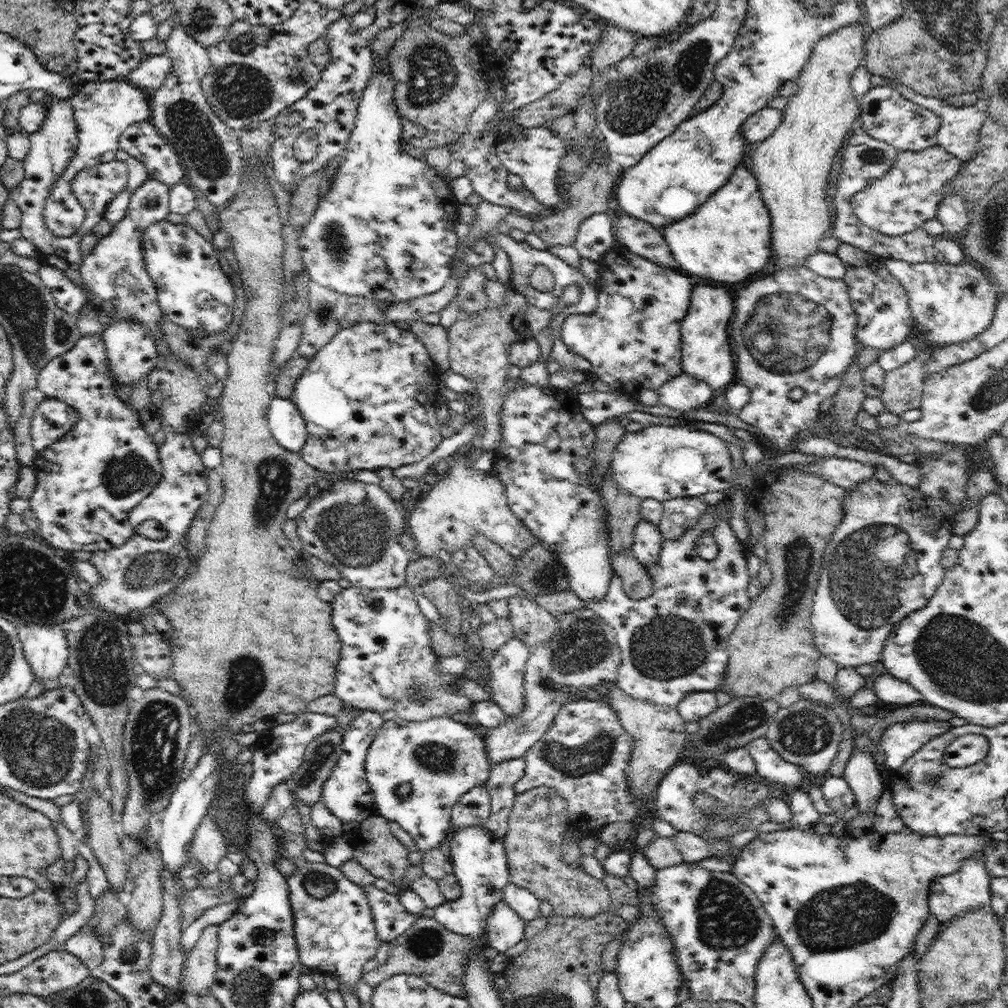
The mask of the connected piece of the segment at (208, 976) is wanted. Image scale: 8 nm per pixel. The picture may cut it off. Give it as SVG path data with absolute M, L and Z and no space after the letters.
M206 926L197 943L188 953L182 969L181 993L202 996L209 992L210 986L216 982L218 950L218 929L220 926Z

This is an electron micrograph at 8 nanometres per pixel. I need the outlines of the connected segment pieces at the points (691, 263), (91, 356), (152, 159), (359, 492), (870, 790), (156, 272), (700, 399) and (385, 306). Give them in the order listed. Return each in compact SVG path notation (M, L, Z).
M739 164L732 171L732 175L726 184L720 187L720 190L714 192L694 211L680 221L674 221L663 226L663 237L670 247L674 260L678 262L682 272L694 276L698 274L700 278L706 278L710 282L737 283L746 279L750 274L754 274L772 262L772 238L770 238L770 214L762 202L762 193L760 193L754 173L751 169Z
M101 334L81 336L67 354L46 364L38 376L37 387L48 398L66 402L80 414L72 430L46 449L37 451L31 466L37 483L28 499L30 514L36 518L40 528L37 537L55 548L96 553L126 544L134 534L134 527L129 521L130 512L156 488L162 478L158 444L144 429L138 411L118 397L115 385Z
M150 120L126 127L120 135L119 146L145 164L149 178L158 179L169 187L186 179L181 156Z
M338 479L331 482L330 489L322 490L318 497L311 498L306 509L295 518L297 533L303 550L340 571L342 579L353 585L368 589L400 588L408 584L410 558L408 551L400 545L400 534L406 526L406 499L394 500L381 485L369 484L358 480Z
M854 749L845 768L842 778L854 793L860 812L875 814L873 809L883 792L883 783L873 754Z
M167 220L146 226L142 234L144 266L156 285L164 317L186 329L221 334L232 321L235 288L212 246L190 225Z
M682 372L670 378L657 391L660 405L680 410L696 410L709 407L713 390L706 382Z
M449 278L444 287L434 294L417 296L408 302L381 302L363 298L362 295L339 294L336 290L314 281L309 281L310 310L302 321L302 337L300 339L297 353L313 359L322 346L328 344L330 340L343 330L351 328L357 322L376 322L380 325L387 323L406 325L411 321L422 320L430 313L440 313L454 298L459 287L456 278Z

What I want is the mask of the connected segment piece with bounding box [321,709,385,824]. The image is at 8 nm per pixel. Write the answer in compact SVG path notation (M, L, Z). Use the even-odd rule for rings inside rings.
M364 709L346 725L346 731L342 735L342 754L330 777L324 782L321 802L343 824L352 821L360 824L366 818L376 815L374 796L366 781L364 765L368 749L384 721L378 711Z

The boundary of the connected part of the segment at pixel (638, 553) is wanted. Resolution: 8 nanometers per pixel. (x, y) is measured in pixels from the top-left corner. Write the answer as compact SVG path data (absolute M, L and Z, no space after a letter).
M641 518L634 529L631 552L643 566L652 565L660 557L662 541L662 533L660 533L659 527Z

